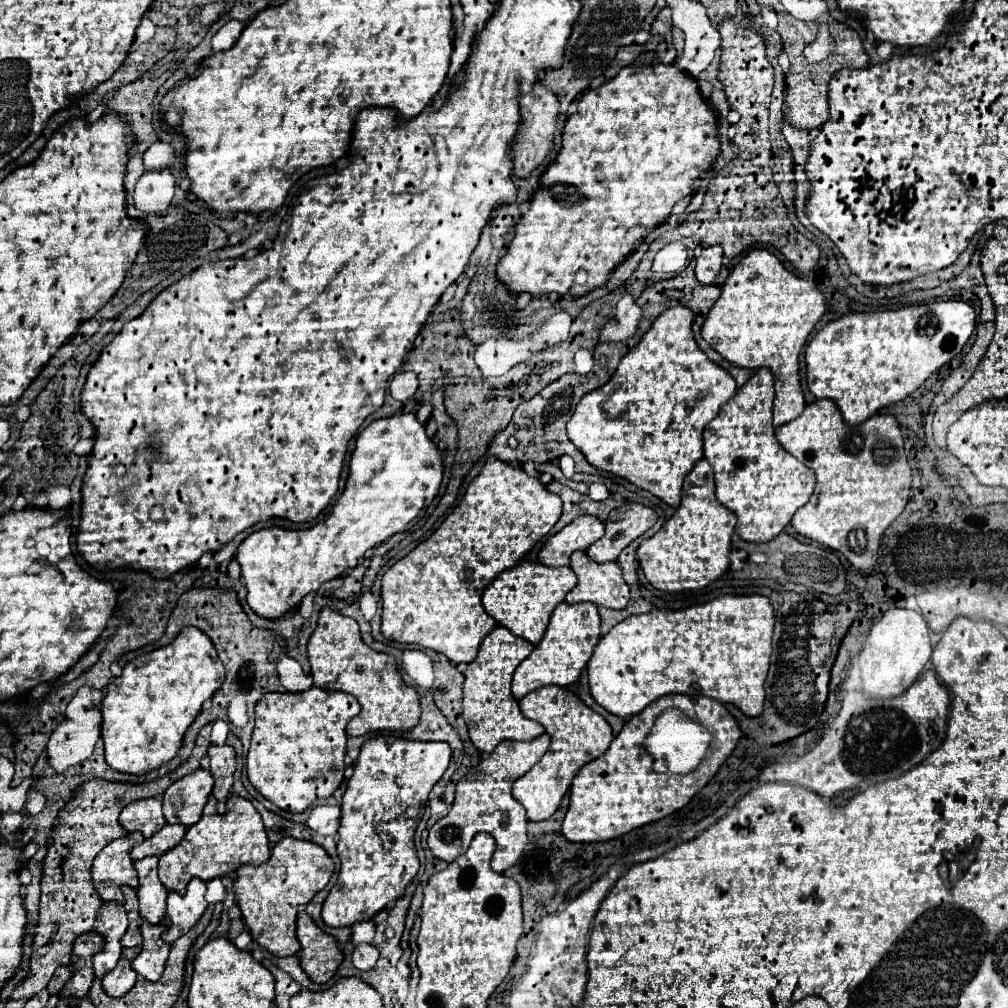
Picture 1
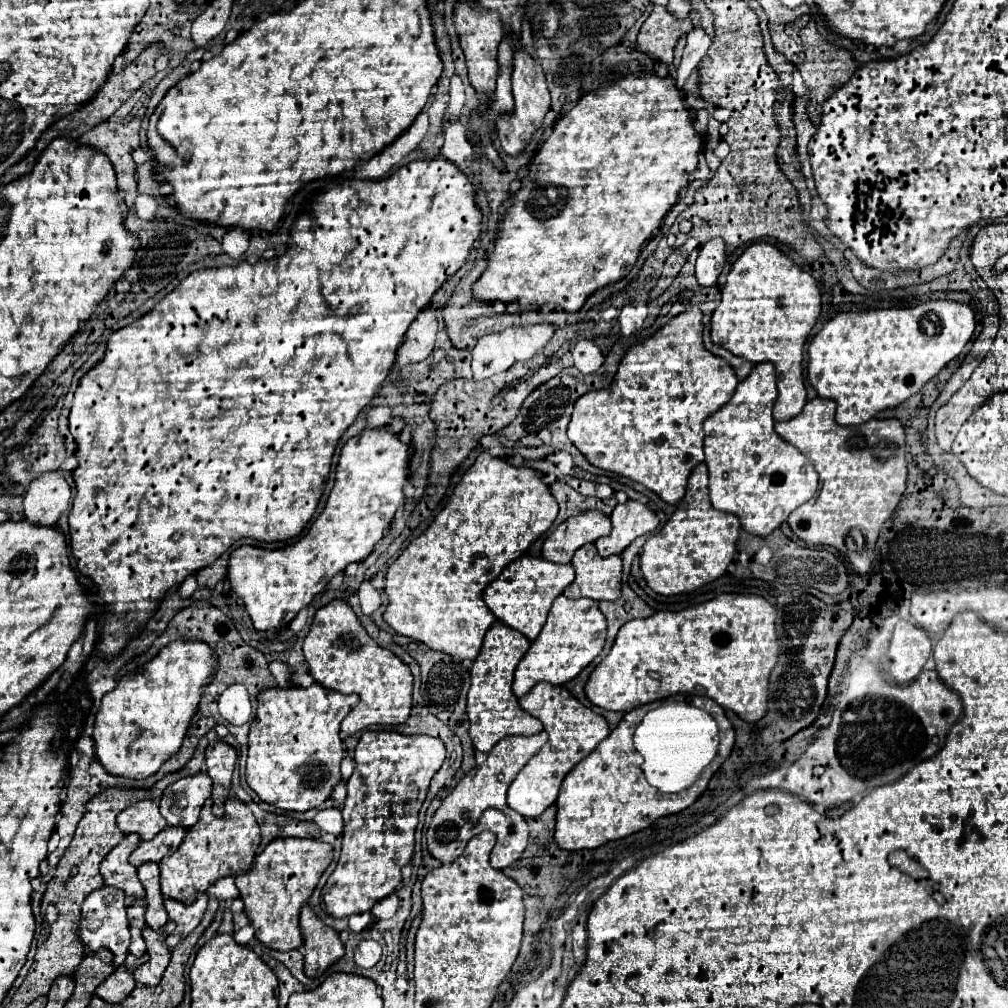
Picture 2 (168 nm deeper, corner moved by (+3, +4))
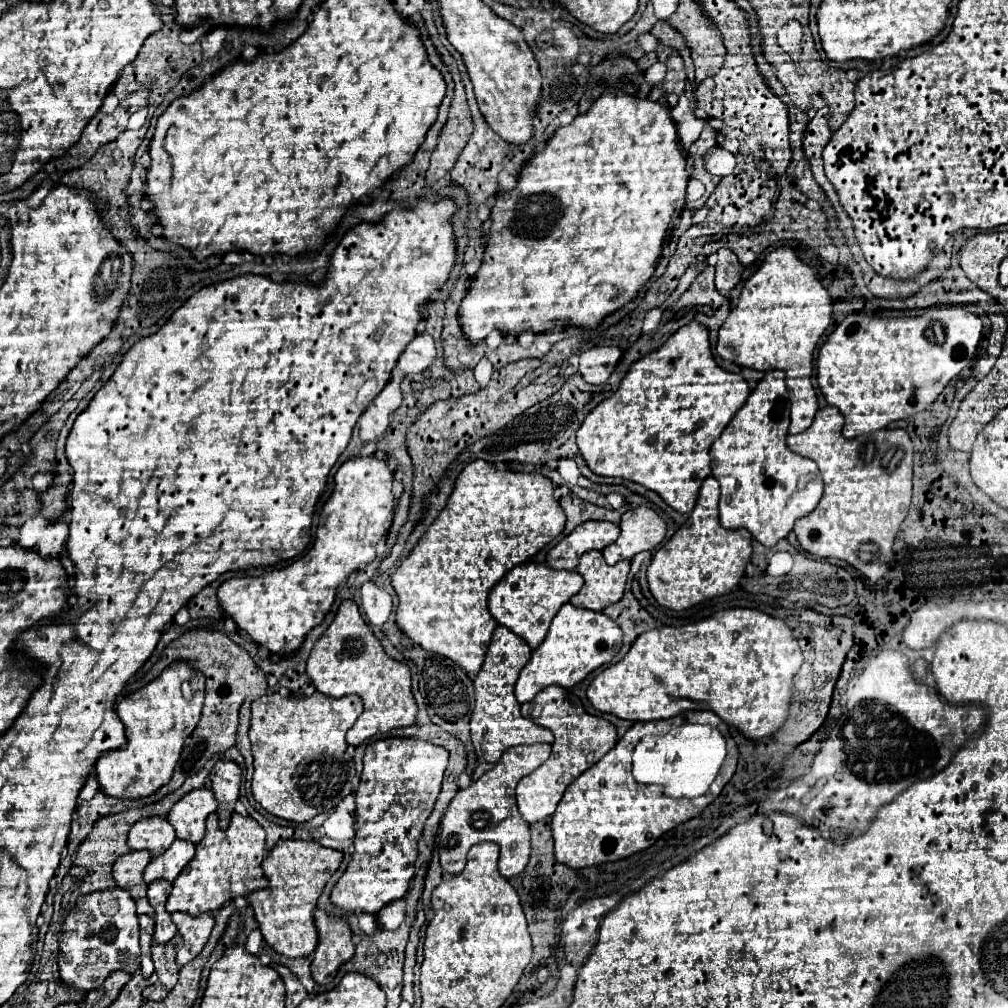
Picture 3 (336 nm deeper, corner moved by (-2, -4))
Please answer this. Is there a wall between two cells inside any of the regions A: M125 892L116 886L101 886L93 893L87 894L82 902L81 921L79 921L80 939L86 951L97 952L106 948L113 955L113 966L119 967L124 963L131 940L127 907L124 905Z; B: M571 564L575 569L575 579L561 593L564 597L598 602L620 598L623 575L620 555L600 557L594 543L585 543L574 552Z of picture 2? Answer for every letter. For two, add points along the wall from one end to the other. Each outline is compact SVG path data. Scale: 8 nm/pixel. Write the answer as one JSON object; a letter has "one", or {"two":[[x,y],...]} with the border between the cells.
{"A":"one","B":"one"}

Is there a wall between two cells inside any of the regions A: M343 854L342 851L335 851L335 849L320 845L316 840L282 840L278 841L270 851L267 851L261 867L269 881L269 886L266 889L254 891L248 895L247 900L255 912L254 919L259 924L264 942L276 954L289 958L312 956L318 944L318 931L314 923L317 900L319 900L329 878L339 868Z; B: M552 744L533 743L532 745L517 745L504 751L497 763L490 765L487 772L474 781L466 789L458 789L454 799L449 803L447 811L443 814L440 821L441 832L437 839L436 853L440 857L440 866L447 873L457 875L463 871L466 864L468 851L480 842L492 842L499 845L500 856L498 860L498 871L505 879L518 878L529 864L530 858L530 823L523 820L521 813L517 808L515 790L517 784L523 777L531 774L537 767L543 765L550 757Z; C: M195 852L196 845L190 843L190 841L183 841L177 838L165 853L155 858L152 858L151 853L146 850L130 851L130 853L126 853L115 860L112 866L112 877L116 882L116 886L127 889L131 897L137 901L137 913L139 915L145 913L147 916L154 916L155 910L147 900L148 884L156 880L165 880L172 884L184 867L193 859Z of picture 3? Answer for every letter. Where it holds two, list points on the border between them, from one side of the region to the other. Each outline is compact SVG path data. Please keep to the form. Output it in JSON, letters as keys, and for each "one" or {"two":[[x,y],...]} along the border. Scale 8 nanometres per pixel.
{"A":"one","B":"one","C":{"two":[[152,858],[142,872],[143,879],[148,883]]}}

